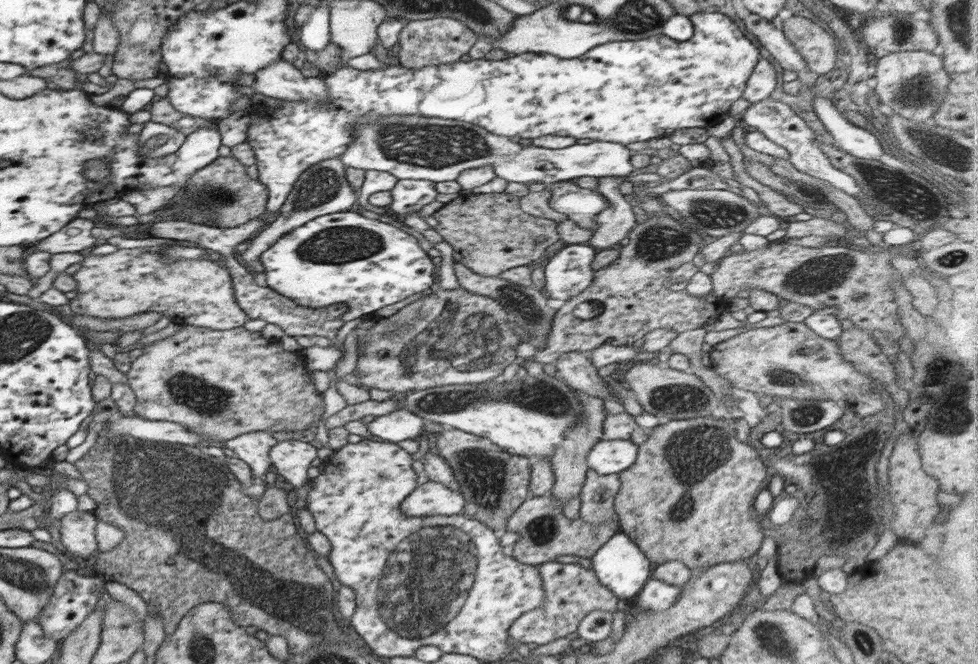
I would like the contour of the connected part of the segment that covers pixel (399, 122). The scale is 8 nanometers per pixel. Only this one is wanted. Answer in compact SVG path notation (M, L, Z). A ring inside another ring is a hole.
M364 115L351 136L351 143L339 158L345 167L388 172L400 180L454 181L463 170L492 166L497 176L508 182L545 182L549 185L575 182L582 176L625 177L636 170L630 163L630 150L616 142L596 140L561 149L524 147L507 136L492 134L472 123L418 115L388 115L368 120Z

